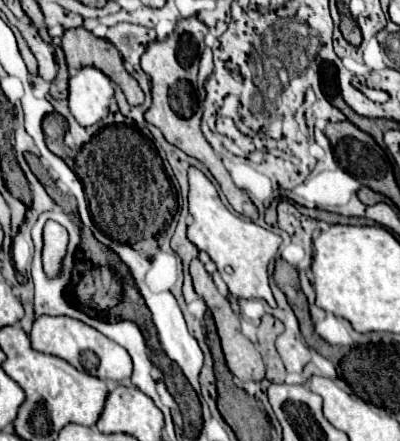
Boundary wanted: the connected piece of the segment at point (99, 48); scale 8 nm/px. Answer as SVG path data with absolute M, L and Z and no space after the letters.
M71 28L71 30L65 30L61 38L61 48L65 52L65 60L71 74L83 66L99 68L105 76L109 76L115 84L123 88L131 106L137 106L143 102L141 86L123 68L121 54L111 42L93 36L85 28Z

